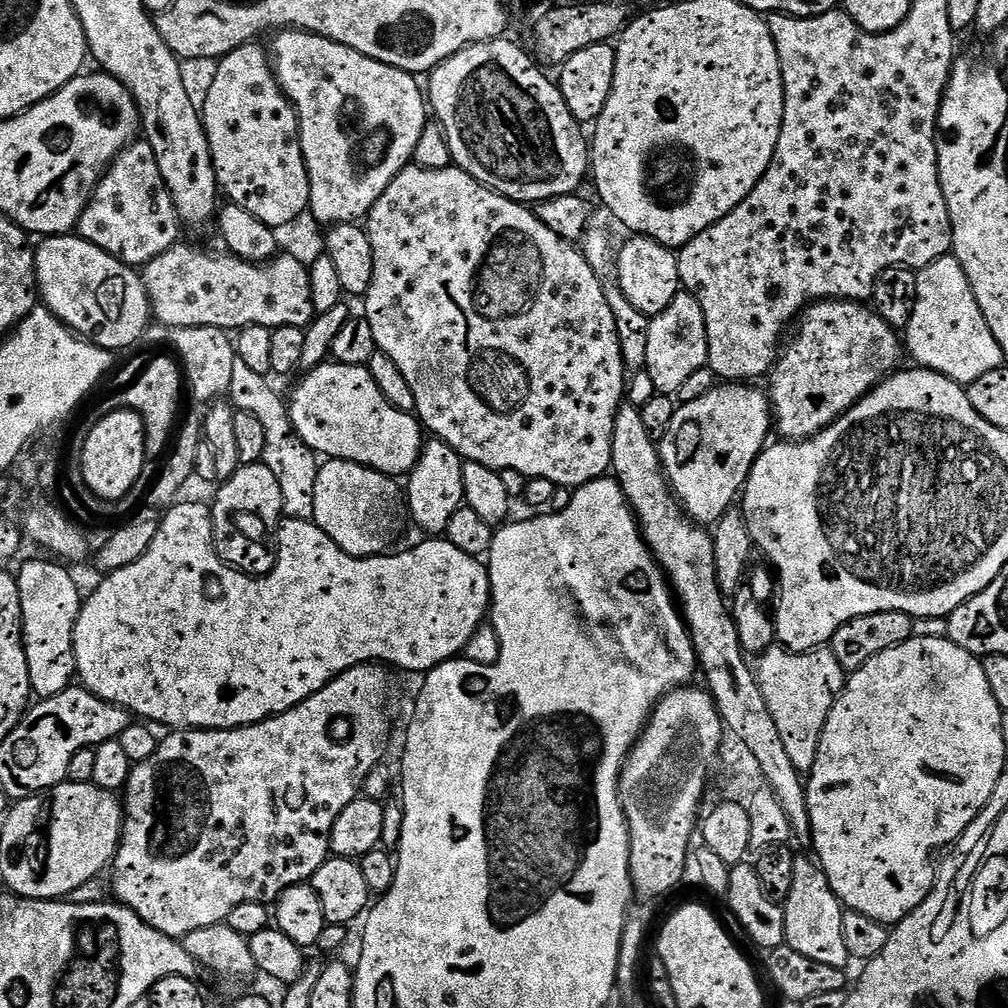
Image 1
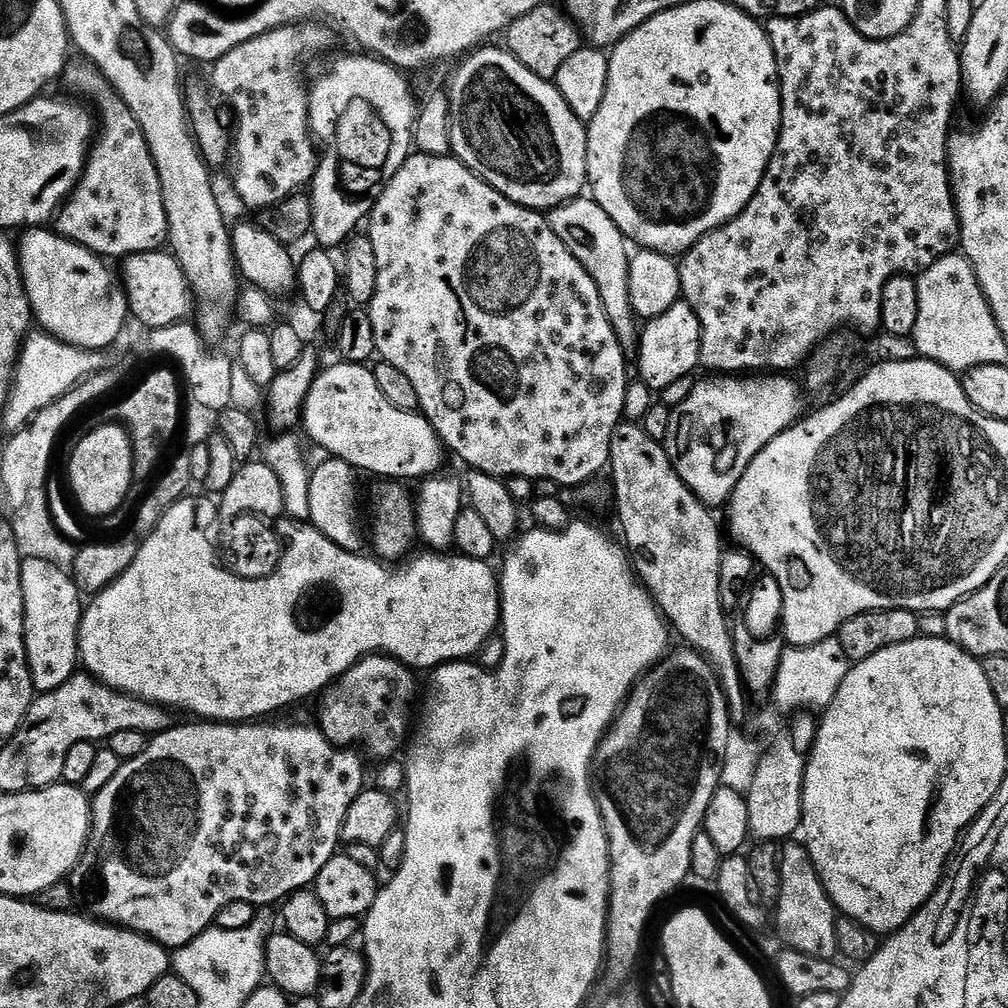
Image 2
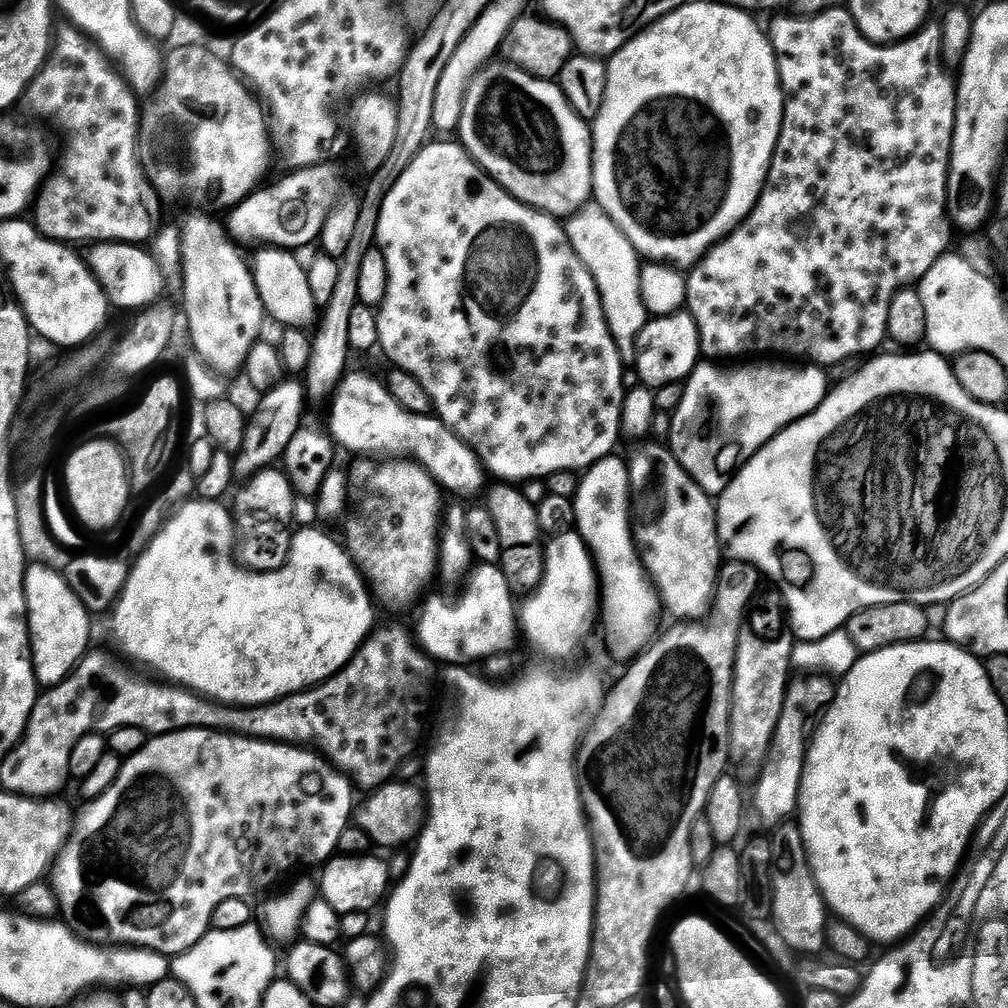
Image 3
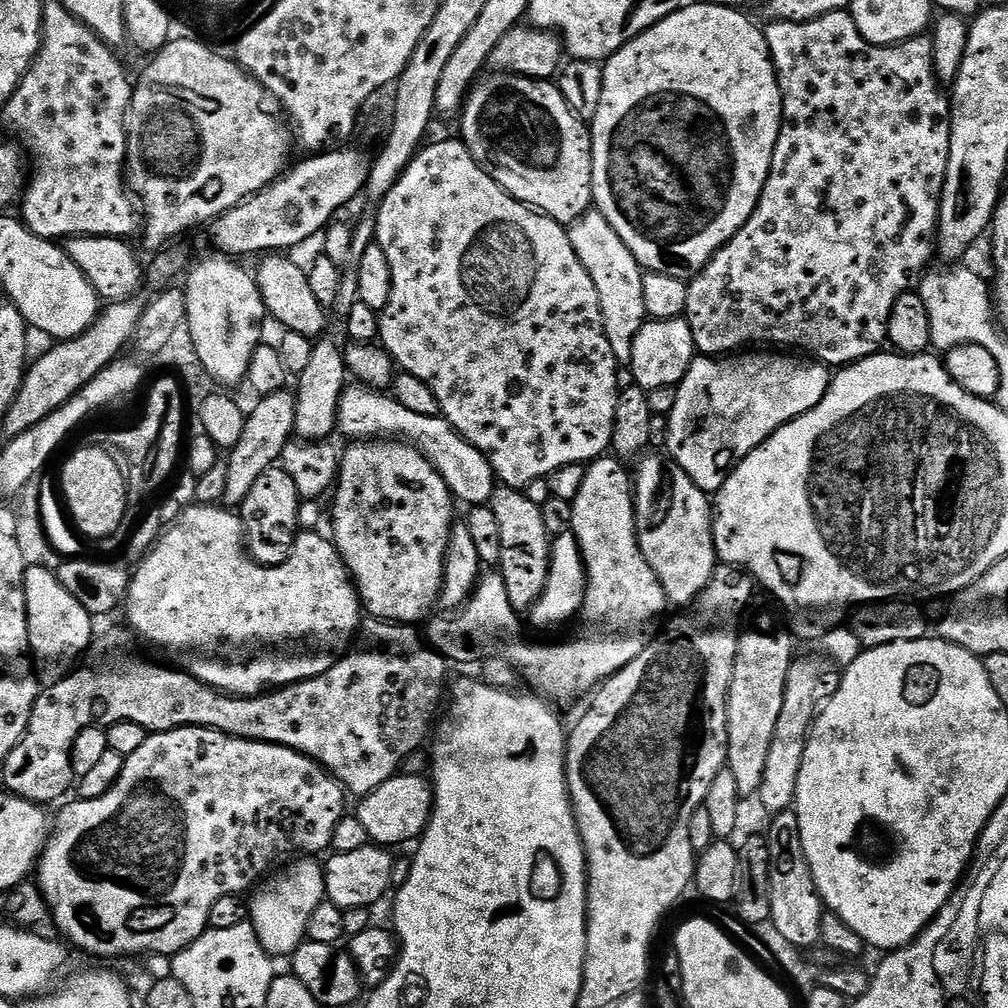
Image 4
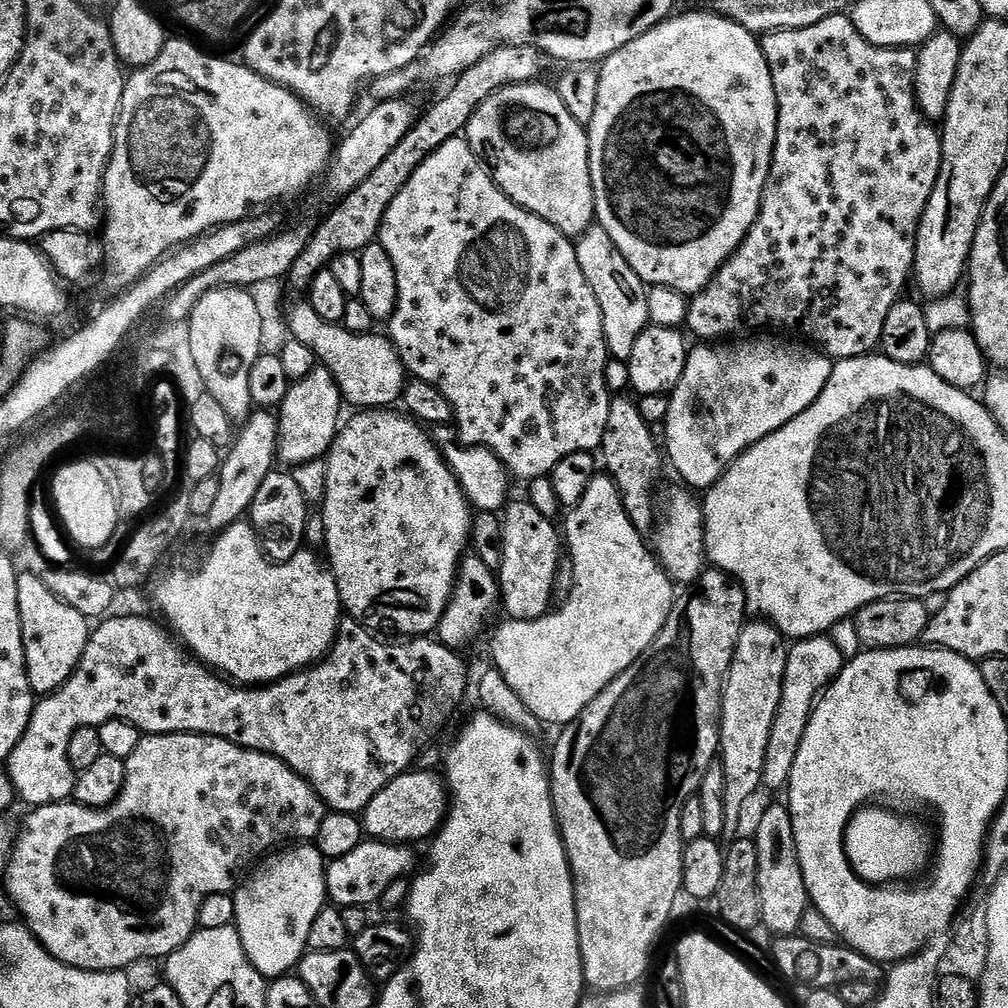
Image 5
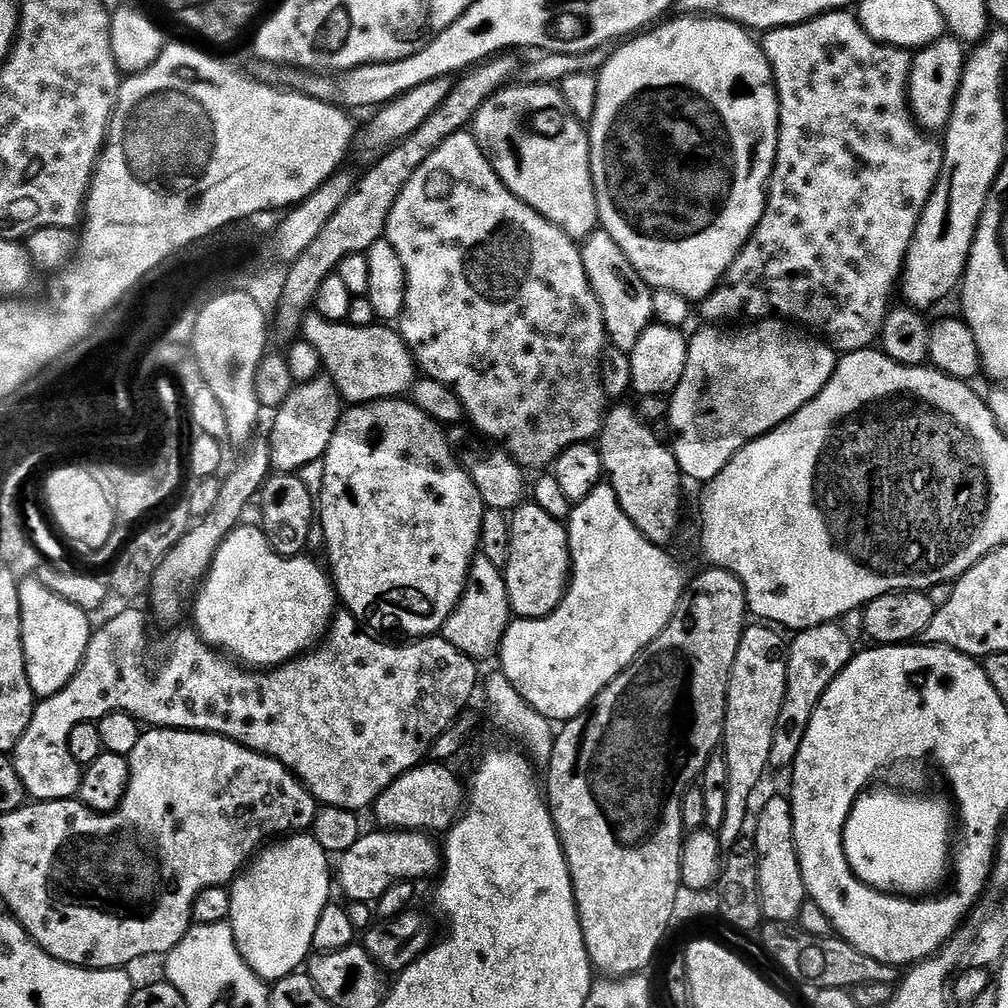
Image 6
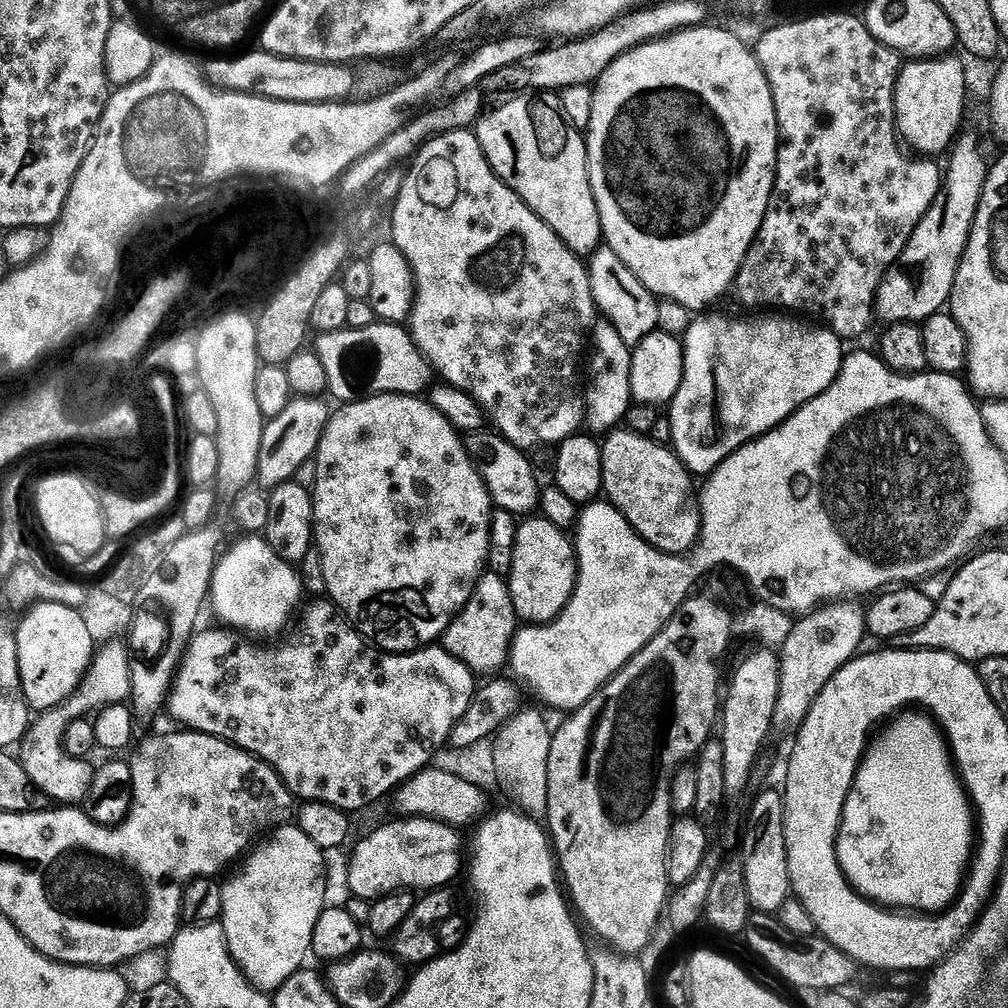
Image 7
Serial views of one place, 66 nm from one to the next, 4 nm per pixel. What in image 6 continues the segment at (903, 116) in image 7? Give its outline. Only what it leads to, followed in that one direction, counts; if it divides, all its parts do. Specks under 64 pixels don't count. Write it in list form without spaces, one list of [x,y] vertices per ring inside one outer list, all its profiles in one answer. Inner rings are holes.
[[[941,38],[915,53],[912,73],[908,76],[908,102],[917,124],[925,132],[936,134],[947,129],[965,63],[965,45],[955,38]]]

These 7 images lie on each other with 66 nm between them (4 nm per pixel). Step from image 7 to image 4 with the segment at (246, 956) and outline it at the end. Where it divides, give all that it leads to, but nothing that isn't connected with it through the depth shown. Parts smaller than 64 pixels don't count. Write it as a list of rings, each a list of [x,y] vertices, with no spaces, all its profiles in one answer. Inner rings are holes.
[[[300,858],[292,862],[297,864],[289,863],[284,876],[278,877],[265,892],[257,891],[257,896],[250,901],[252,929],[265,952],[273,958],[291,957],[305,943],[310,918],[314,910],[318,910],[318,906],[325,903],[324,869],[321,861],[318,861],[316,858]]]

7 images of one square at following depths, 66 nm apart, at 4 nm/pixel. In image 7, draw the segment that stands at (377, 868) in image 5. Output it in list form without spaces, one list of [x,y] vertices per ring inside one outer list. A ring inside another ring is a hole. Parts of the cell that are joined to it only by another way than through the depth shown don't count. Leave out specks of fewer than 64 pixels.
[[[392,818],[389,824],[376,828],[356,844],[348,860],[348,888],[352,896],[363,900],[380,900],[386,894],[401,890],[440,890],[460,872],[460,836],[457,829],[437,820]]]

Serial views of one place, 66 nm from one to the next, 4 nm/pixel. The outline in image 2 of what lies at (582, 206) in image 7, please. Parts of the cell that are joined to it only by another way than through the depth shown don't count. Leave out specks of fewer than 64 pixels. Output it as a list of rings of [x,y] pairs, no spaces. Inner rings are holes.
[[[480,46],[471,54],[465,55],[459,61],[460,69],[452,76],[452,85],[446,88],[448,97],[448,109],[450,110],[450,138],[452,139],[451,155],[457,160],[462,161],[467,168],[474,174],[478,174],[490,186],[494,186],[494,190],[498,190],[510,202],[521,204],[523,208],[533,210],[551,210],[557,208],[560,204],[567,204],[569,200],[575,200],[581,195],[580,192],[585,191],[588,184],[588,129],[585,121],[579,120],[574,114],[574,110],[570,110],[570,106],[566,106],[566,98],[562,98],[562,94],[558,91],[555,83],[550,80],[538,78],[538,74],[534,74],[530,70],[526,70],[526,66],[522,66],[522,62],[514,53],[509,52],[507,47],[500,48],[484,48],[488,46]]]

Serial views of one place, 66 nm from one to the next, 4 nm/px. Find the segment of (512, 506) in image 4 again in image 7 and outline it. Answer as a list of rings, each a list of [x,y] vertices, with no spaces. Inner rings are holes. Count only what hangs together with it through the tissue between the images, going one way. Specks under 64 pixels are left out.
[[[525,519],[516,529],[514,562],[506,577],[516,615],[528,626],[548,624],[559,618],[576,589],[575,543],[567,531],[552,525],[550,521],[534,519]]]

